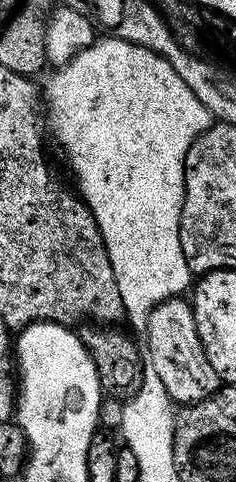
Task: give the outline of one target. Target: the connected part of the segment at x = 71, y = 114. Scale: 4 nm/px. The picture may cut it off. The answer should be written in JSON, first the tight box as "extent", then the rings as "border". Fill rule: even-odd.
{"extent":[41,34,213,330],"border":[[[107,34],[104,37],[104,40],[103,37],[96,39],[94,44],[78,52],[68,64],[58,65],[43,88],[41,84],[41,96],[45,101],[49,132],[67,151],[67,160],[79,183],[78,195],[101,232],[117,278],[117,290],[121,290],[126,323],[143,330],[147,327],[149,314],[162,300],[182,297],[183,291],[187,287],[188,291],[193,284],[193,273],[181,250],[179,237],[185,178],[183,167],[189,146],[211,127],[213,117],[201,102],[197,102],[197,94],[177,78],[177,70],[169,66],[164,56],[145,46],[120,40],[118,36]]]}

